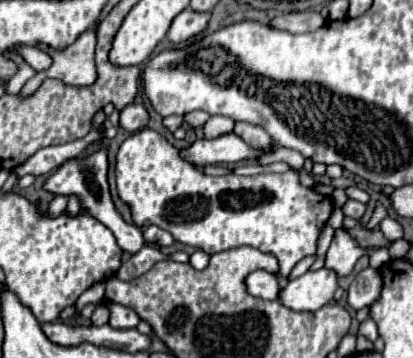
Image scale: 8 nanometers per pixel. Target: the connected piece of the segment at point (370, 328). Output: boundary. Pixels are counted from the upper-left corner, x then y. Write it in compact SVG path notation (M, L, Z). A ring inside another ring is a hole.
M365 319L365 321L359 325L357 335L363 335L363 337L367 337L369 341L375 341L375 339L377 339L377 325L375 325L375 321L373 321L373 319Z

